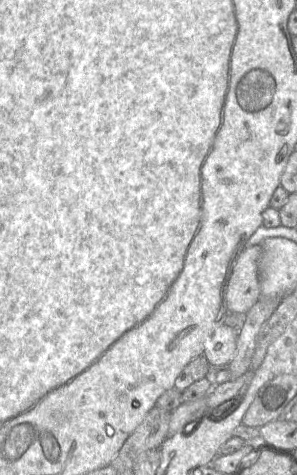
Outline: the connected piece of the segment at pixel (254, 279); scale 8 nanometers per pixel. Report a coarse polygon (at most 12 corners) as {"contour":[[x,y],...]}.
{"contour":[[261,245],[235,259],[225,286],[228,313],[261,298]]}

